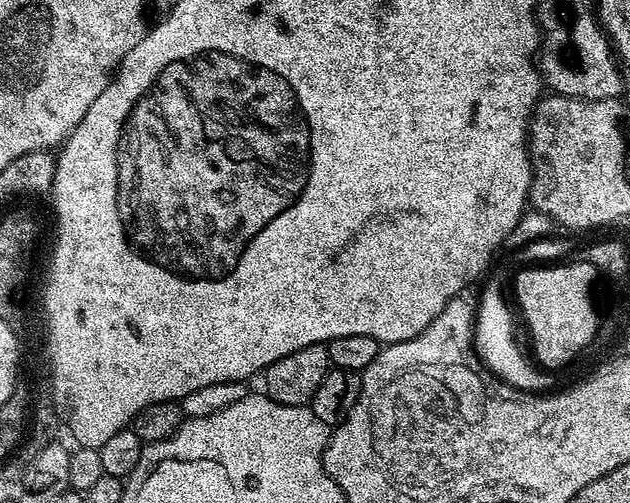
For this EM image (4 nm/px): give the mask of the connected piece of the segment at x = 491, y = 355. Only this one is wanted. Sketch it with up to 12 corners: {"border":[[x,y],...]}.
{"border":[[495,273],[475,309],[474,354],[525,393],[554,384],[523,355]]}

